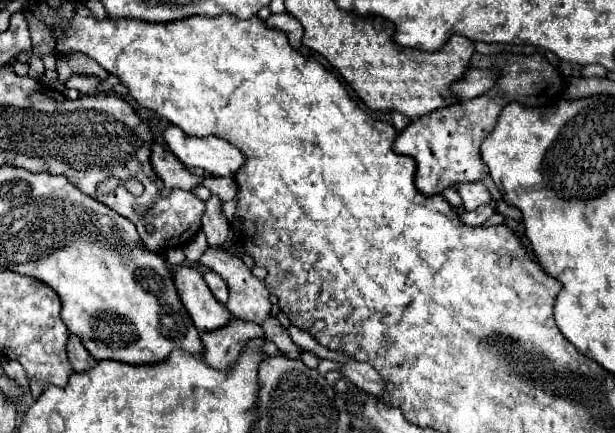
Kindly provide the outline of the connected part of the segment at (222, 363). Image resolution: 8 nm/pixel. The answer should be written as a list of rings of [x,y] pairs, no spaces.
[[[232,319],[226,327],[218,331],[202,331],[202,343],[206,347],[204,361],[216,371],[228,371],[244,351],[250,339],[264,339],[264,353],[267,356],[284,355],[272,341],[266,339],[264,331],[256,323],[244,323],[240,319]]]

